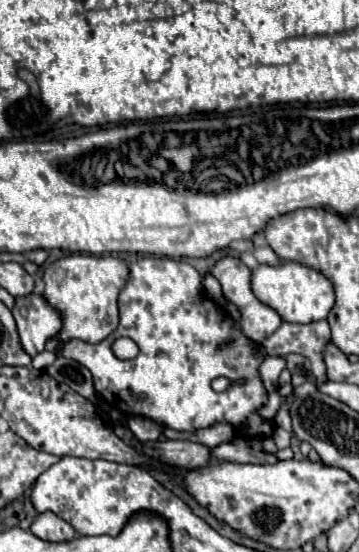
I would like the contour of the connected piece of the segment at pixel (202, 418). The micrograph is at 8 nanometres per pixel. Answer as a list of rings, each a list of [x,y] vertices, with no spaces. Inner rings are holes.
[[[143,257],[129,261],[129,277],[125,287],[119,293],[119,327],[101,343],[85,343],[81,339],[69,339],[63,343],[57,355],[65,355],[81,365],[85,365],[93,375],[95,391],[117,411],[123,415],[141,415],[157,425],[171,427],[175,431],[197,431],[207,429],[215,423],[229,423],[237,431],[237,435],[255,437],[271,437],[275,425],[269,419],[259,415],[259,409],[267,403],[267,391],[259,375],[259,365],[263,363],[263,353],[257,343],[245,339],[237,327],[233,327],[233,319],[219,309],[219,305],[203,293],[201,287],[203,275],[189,263],[171,257]],[[117,337],[129,337],[137,343],[139,355],[131,361],[121,361],[113,355],[111,343]],[[229,343],[229,349],[221,349],[221,345]],[[215,377],[229,377],[233,381],[243,379],[241,385],[229,387],[223,393],[215,393],[211,389],[211,381]]]

